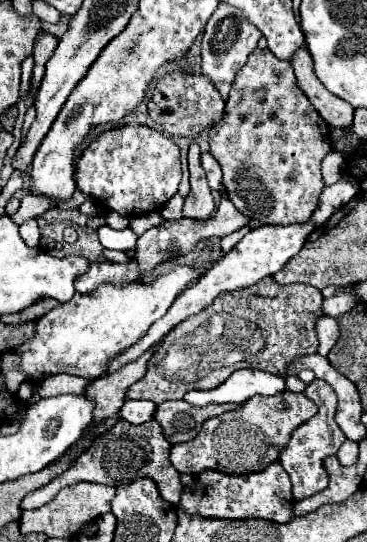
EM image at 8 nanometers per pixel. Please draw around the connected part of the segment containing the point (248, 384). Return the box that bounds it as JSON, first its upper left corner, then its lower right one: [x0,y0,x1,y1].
[185,370,287,406]

